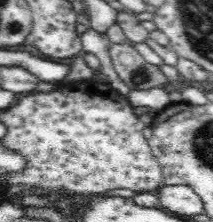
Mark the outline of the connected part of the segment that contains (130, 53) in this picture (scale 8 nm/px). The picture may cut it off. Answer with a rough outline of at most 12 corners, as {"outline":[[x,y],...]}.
{"outline":[[111,45],[115,72],[131,90],[165,83],[135,48]]}

